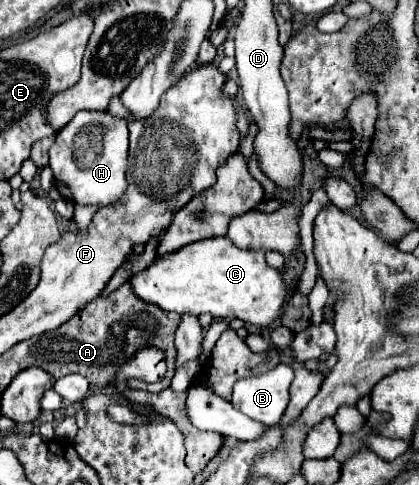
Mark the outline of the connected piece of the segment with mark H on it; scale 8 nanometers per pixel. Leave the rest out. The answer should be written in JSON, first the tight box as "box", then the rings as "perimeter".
{"box":[49,111,127,205],"perimeter":[[[81,111],[57,133],[55,143],[49,149],[49,167],[53,177],[65,185],[65,197],[71,197],[71,201],[85,205],[111,205],[127,187],[127,149],[127,119],[113,117],[107,111]]]}

